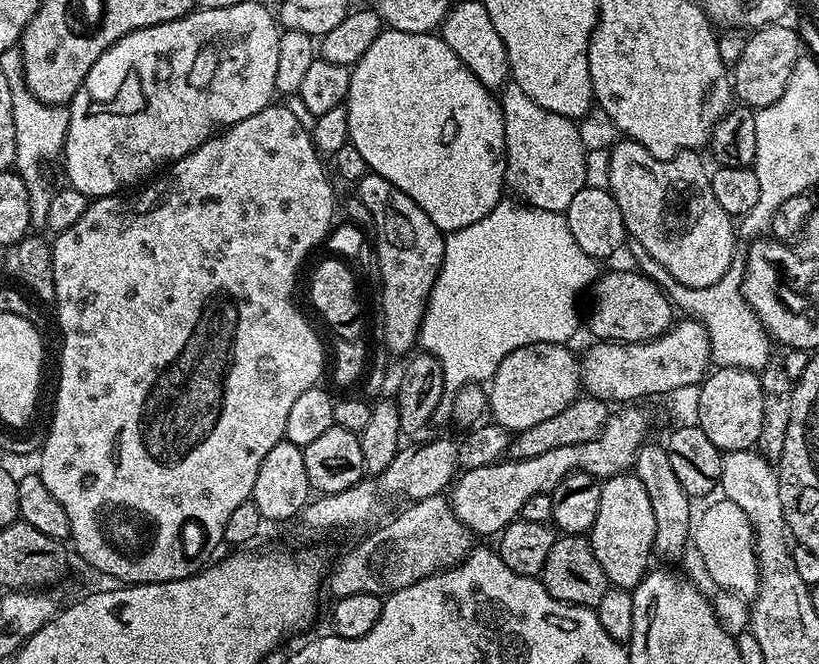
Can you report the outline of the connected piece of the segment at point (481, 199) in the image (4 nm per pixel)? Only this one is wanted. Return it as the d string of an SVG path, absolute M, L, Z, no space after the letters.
M393 28L380 31L378 38L374 38L374 42L370 42L370 50L366 50L366 54L362 54L360 61L351 69L351 74L346 101L348 139L358 150L358 154L362 154L362 158L366 158L369 169L375 175L386 178L386 182L390 182L398 190L402 190L402 194L409 196L427 214L430 222L434 222L434 226L438 226L440 231L445 234L457 232L466 226L474 226L474 222L486 218L486 214L490 214L490 210L494 210L494 206L500 203L505 195L505 176L507 174L503 110L501 101L494 95L493 89L482 86L482 82L478 82L478 78L474 78L472 71L460 61L458 54L454 54L454 50L450 50L450 46L446 46L446 42L440 39L439 35L431 32L406 34L402 30Z

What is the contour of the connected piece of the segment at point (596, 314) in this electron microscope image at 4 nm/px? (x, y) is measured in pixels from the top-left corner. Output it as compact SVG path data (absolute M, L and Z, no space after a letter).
M639 270L608 272L597 279L591 289L592 309L588 312L588 328L600 342L641 344L643 340L656 340L673 323L673 305L668 293L655 280Z

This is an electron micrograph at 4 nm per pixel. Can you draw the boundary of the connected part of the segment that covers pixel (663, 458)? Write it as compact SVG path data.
M645 442L638 450L636 462L634 465L634 474L642 482L642 486L646 486L646 495L650 498L650 506L654 506L654 530L656 537L654 538L654 552L657 557L661 556L664 560L676 560L684 552L684 547L689 547L690 537L694 532L694 512L692 516L693 501L686 494L686 490L682 490L682 482L678 482L678 477L674 475L674 466L670 466L670 458L668 457L667 447L663 443L652 444L653 442Z

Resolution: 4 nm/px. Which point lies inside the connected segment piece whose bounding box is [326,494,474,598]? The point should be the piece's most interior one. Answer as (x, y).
(427, 537)

